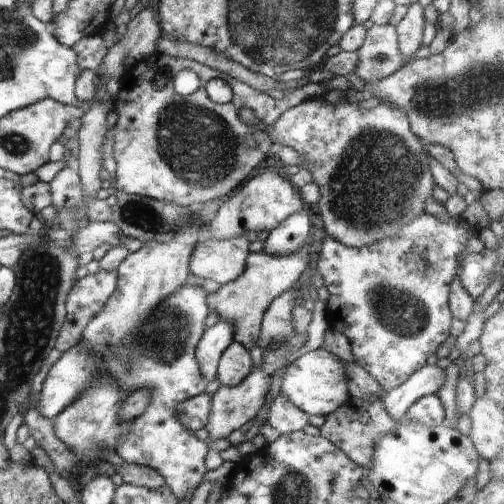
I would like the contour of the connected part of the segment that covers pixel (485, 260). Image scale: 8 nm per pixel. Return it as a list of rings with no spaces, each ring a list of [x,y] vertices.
[[[483,249],[481,252],[467,254],[458,266],[458,278],[464,290],[473,299],[482,296],[492,282],[494,264],[498,260],[498,251]]]

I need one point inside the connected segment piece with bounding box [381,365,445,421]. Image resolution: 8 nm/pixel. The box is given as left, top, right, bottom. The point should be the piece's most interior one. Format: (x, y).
(428, 380)

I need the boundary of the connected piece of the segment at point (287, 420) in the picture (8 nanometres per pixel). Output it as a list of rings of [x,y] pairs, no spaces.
[[[280,393],[270,405],[266,422],[280,434],[302,431],[308,424],[309,416]]]

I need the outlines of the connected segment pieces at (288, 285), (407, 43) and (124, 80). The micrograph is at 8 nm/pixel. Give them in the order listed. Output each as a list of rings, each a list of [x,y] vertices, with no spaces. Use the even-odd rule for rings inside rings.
[[[307,244],[299,251],[289,255],[269,255],[264,251],[250,253],[246,259],[244,272],[220,286],[207,298],[209,310],[216,312],[218,318],[233,326],[233,340],[240,343],[246,350],[257,345],[261,322],[270,303],[280,294],[292,289],[309,260]]]
[[[414,3],[409,6],[406,16],[395,27],[399,49],[406,60],[414,57],[414,53],[422,45],[422,31],[425,23],[423,7],[420,3]]]
[[[154,53],[143,61],[137,61],[134,66],[126,68],[120,76],[120,92],[114,98],[114,110],[118,114],[116,120],[116,133],[112,144],[113,156],[116,161],[116,176],[113,190],[124,191],[131,195],[144,195],[148,198],[177,204],[181,207],[194,207],[200,203],[221,201],[230,195],[234,188],[242,185],[248,174],[262,161],[270,160],[270,146],[273,144],[270,135],[256,126],[247,126],[240,120],[239,112],[242,108],[250,108],[256,118],[261,120],[266,127],[289,108],[304,102],[312,97],[324,94],[322,83],[300,83],[294,92],[289,93],[281,100],[276,100],[268,93],[254,90],[251,86],[232,78],[221,70],[210,68],[199,62],[174,58],[162,53]],[[193,70],[201,80],[200,88],[194,94],[180,96],[173,88],[173,74],[178,71]],[[211,78],[223,78],[230,85],[233,98],[225,104],[212,101],[206,94],[205,85]],[[154,80],[164,80],[164,88],[154,88]],[[252,136],[256,146],[246,144],[246,138]]]

